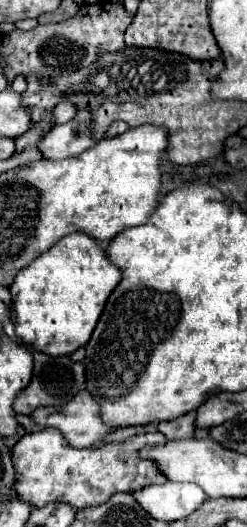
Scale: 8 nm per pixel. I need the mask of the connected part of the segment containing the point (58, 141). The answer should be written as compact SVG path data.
M78 108L76 116L66 122L54 126L40 142L40 152L50 160L64 160L82 154L92 148L98 140L92 136L92 108Z

